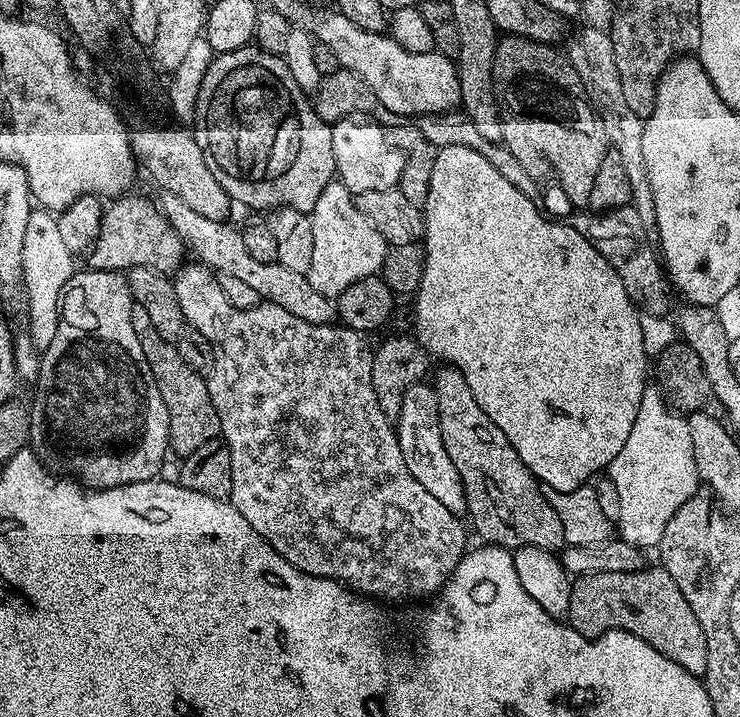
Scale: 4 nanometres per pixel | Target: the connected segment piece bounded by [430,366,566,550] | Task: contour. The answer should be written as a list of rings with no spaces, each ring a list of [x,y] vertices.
[[[440,366],[436,377],[430,380],[432,389],[436,391],[438,400],[438,426],[442,430],[442,446],[446,454],[450,454],[450,462],[454,462],[454,470],[458,470],[458,478],[462,478],[464,497],[468,503],[466,516],[472,519],[476,532],[481,541],[496,544],[499,548],[515,550],[524,546],[536,546],[551,550],[560,550],[565,547],[561,519],[555,514],[554,507],[543,497],[540,489],[541,481],[537,473],[524,465],[522,458],[510,446],[506,434],[490,422],[490,414],[478,406],[474,398],[474,390],[466,386],[466,378],[458,369],[451,366]]]

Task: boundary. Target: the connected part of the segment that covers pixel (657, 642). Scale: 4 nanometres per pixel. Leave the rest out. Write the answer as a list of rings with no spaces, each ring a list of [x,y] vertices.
[[[663,566],[637,567],[629,572],[589,572],[571,581],[567,623],[578,634],[595,638],[615,628],[642,638],[658,654],[666,654],[670,662],[678,662],[682,670],[703,677],[706,670],[706,634],[690,610],[682,590]]]

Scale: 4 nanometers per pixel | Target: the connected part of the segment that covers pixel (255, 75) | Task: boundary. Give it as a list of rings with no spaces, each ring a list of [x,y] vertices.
[[[255,46],[213,55],[197,94],[194,135],[210,174],[237,205],[245,204],[248,210],[293,208],[308,214],[336,176],[332,125],[318,118],[313,101],[304,96],[281,57]]]

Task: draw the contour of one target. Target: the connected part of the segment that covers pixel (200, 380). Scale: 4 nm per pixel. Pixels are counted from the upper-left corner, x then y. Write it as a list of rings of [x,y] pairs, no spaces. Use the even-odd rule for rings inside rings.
[[[133,303],[132,321],[134,334],[138,334],[138,342],[142,346],[142,354],[146,354],[146,366],[150,366],[150,374],[154,374],[154,382],[158,386],[158,394],[162,394],[162,402],[166,402],[166,414],[170,414],[168,447],[176,444],[172,452],[180,458],[194,454],[198,446],[220,436],[218,410],[214,410],[208,381],[201,373],[186,366],[186,362],[182,362],[182,354],[178,354],[173,341],[162,338],[158,330],[154,330],[144,307]]]

